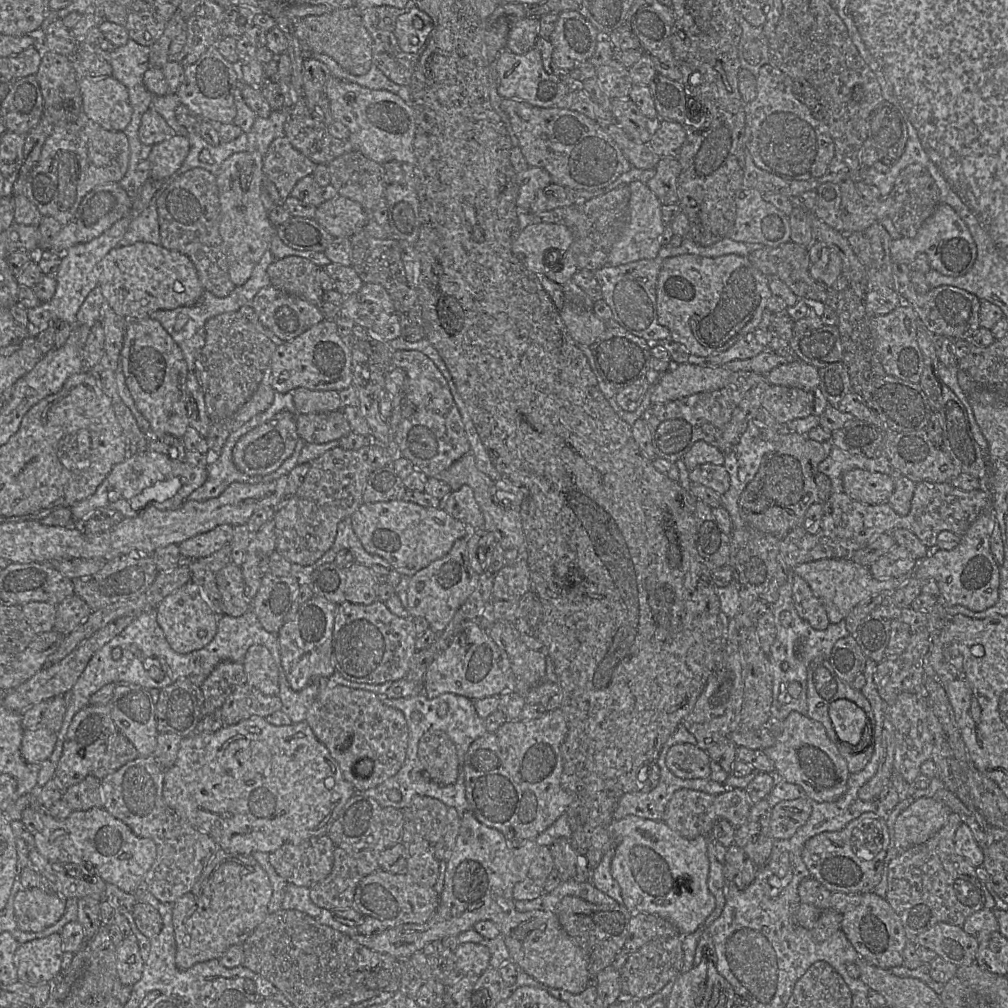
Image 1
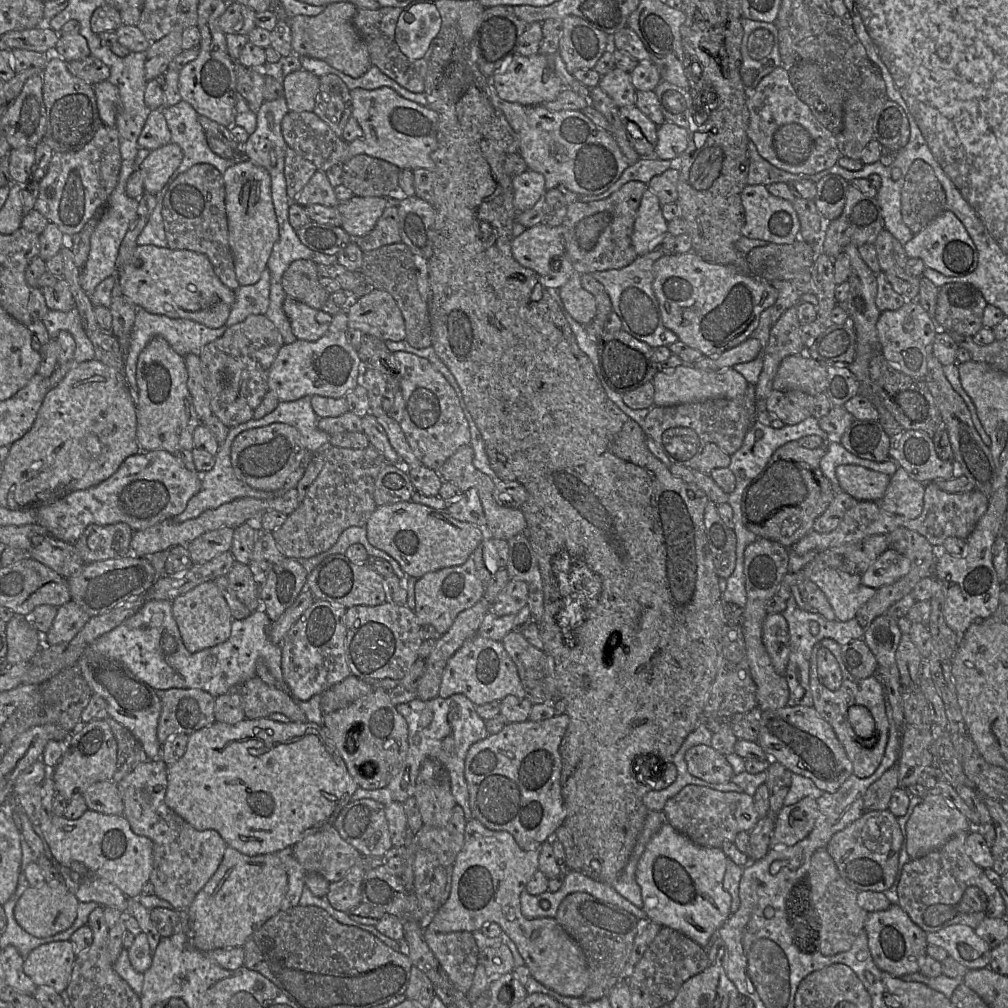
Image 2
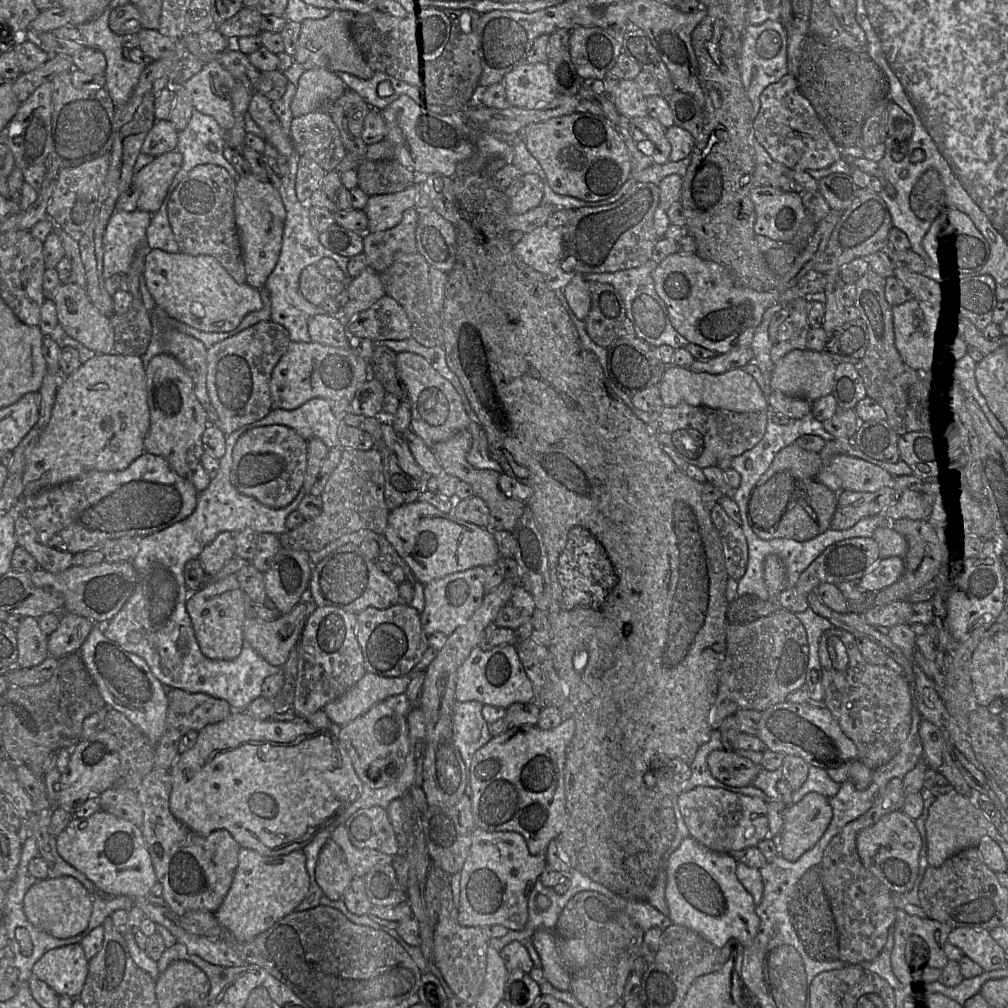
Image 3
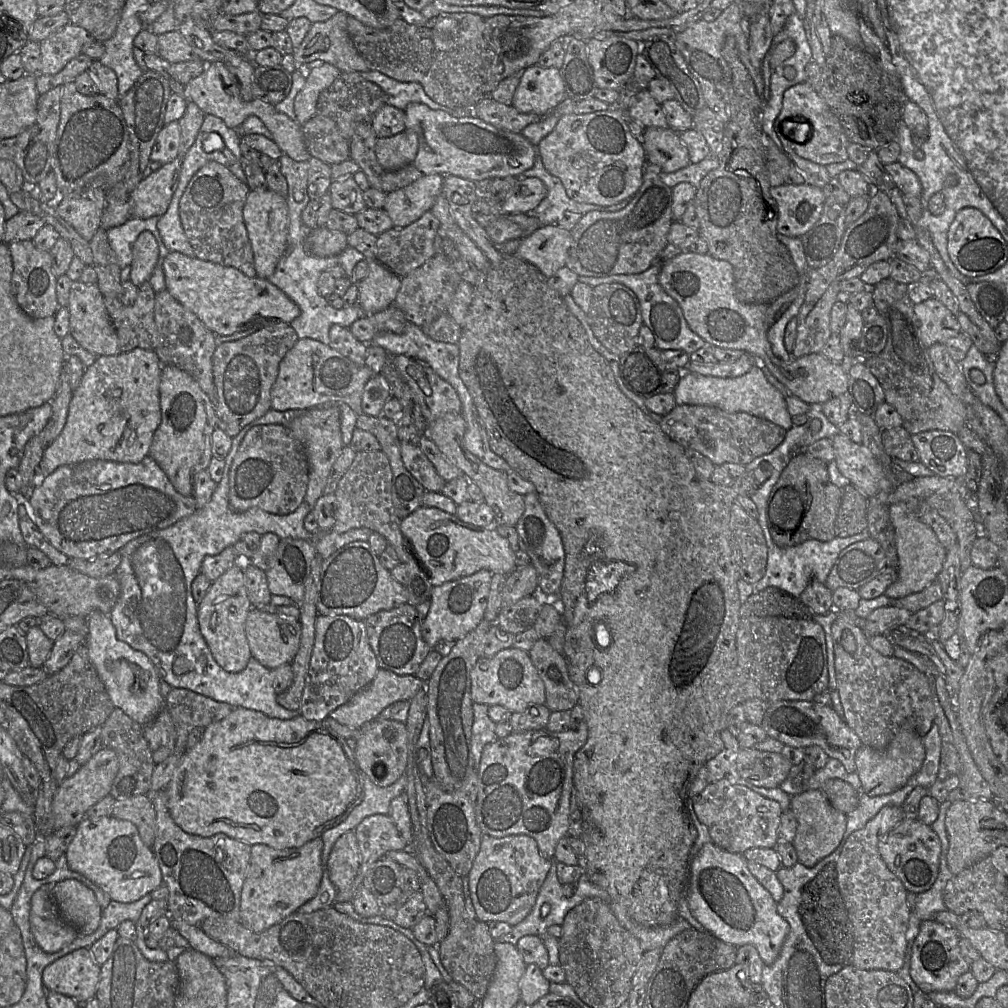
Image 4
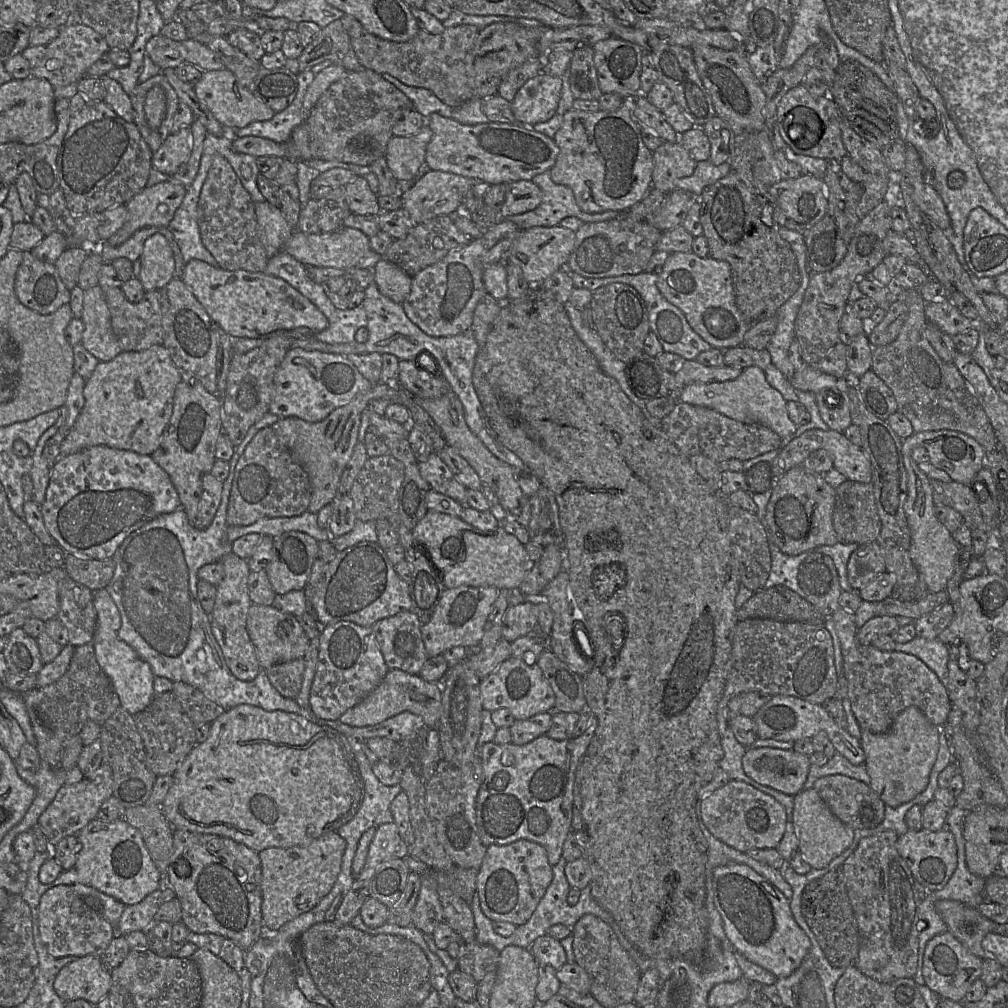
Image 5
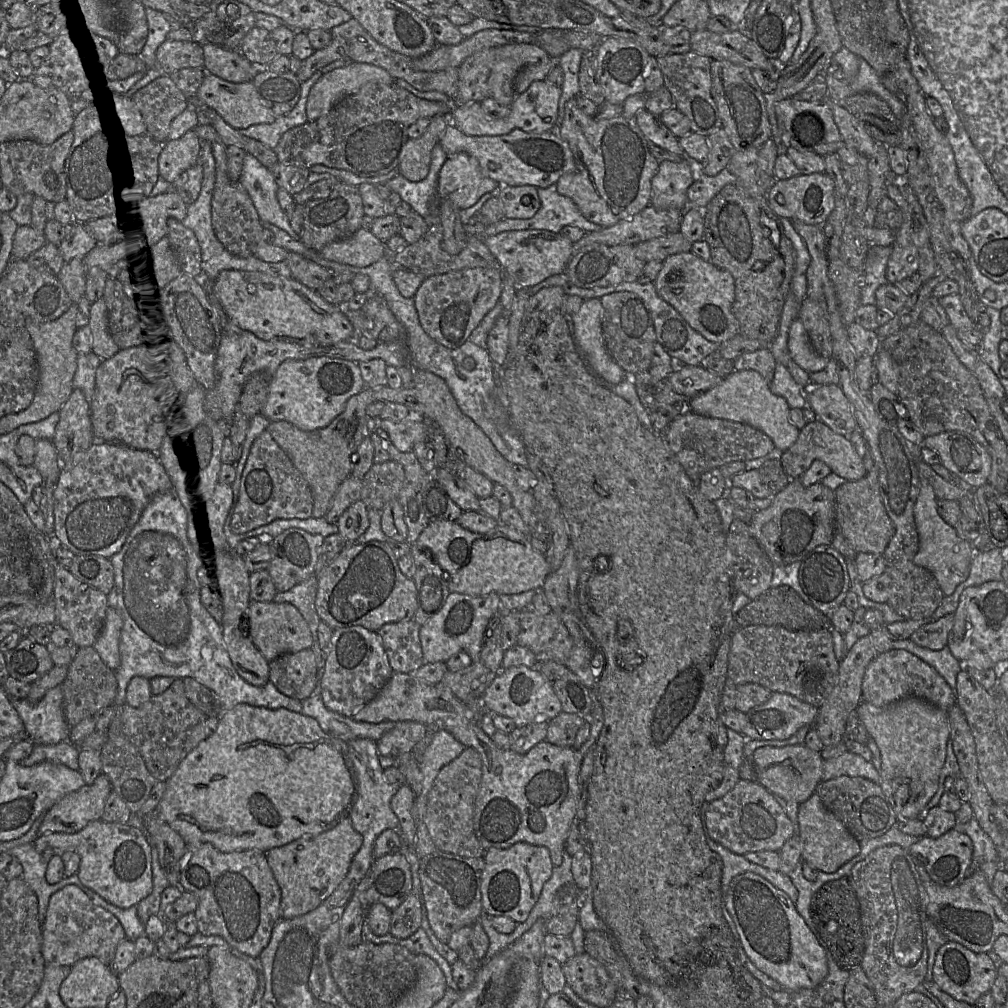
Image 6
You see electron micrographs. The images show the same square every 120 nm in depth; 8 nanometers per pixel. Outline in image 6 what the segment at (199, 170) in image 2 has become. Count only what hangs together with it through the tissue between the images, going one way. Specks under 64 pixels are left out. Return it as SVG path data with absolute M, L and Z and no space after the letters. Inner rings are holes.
M199 123L194 128L198 137L202 142L209 142L212 148L212 153L215 158L215 185L211 202L211 214L212 214L212 226L218 240L232 255L245 258L250 255L254 255L254 246L259 242L271 243L271 233L265 230L263 222L259 218L259 215L254 207L252 200L250 199L247 191L240 183L240 181L232 181L227 172L227 146L223 143L221 137L211 124Z

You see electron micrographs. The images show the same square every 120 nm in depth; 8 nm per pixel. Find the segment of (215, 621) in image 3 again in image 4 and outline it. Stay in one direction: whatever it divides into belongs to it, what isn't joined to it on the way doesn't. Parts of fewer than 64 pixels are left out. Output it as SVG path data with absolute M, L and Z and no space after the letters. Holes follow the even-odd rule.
M237 565L213 581L205 597L197 604L200 632L215 661L227 672L241 672L252 657L245 634L245 622L252 608L244 583L244 570Z

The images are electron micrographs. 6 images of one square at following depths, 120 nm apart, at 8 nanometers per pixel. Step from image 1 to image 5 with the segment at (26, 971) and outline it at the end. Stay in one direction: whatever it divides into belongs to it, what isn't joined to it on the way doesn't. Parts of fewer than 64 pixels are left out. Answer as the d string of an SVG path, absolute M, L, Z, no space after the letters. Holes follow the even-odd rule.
M86 955L77 957L59 971L54 980L53 987L58 997L64 1002L81 999L92 1005L97 1005L109 993L111 974L110 971L104 968L99 956Z

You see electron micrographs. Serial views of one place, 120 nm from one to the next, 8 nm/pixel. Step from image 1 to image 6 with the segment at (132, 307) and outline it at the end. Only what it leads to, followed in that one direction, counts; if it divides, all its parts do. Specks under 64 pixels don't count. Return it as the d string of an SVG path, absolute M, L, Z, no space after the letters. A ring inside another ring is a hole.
M224 270L205 286L207 294L211 292L217 298L231 322L264 341L284 340L304 347L319 347L331 346L352 338L353 326L341 308L342 305L328 303L317 291L304 286L292 277L272 276L263 272Z

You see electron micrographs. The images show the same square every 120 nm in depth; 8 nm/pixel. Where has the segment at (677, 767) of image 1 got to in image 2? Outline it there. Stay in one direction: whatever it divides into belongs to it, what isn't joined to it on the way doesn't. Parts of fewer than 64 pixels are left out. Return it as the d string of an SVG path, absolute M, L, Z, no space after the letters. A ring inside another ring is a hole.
M695 745L685 754L688 772L707 782L730 782L735 775L726 756L708 745Z

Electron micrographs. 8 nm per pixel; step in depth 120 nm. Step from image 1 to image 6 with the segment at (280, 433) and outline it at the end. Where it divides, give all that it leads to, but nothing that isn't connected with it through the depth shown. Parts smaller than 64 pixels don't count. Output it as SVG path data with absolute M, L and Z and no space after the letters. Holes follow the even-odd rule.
M264 430L250 448L241 476L238 500L230 520L231 531L242 534L278 519L307 519L312 517L312 509L310 486L286 453Z

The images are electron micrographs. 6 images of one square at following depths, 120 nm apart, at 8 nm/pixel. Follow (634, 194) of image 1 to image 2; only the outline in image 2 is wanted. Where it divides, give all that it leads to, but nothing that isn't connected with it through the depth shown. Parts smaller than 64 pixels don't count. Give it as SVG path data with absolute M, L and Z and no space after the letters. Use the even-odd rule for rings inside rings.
M646 190L641 198L632 233L632 245L638 256L654 250L658 240L668 233L658 197Z

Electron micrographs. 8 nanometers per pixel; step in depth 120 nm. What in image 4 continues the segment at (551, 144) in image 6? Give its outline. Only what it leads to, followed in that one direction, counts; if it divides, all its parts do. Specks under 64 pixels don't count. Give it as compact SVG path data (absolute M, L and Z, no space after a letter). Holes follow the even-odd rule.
M421 103L408 104L404 113L404 132L414 132L419 137L412 165L423 175L457 176L476 183L509 176L519 178L534 165L537 158L536 146L521 133L497 128L475 116L454 117Z

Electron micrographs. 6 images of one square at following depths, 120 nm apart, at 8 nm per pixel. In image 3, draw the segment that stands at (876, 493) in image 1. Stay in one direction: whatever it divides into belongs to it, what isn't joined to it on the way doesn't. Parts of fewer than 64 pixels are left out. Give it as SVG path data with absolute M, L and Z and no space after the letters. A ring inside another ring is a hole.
M845 454L832 457L830 460L830 469L841 481L842 489L853 492L873 493L890 486L895 478L879 466Z

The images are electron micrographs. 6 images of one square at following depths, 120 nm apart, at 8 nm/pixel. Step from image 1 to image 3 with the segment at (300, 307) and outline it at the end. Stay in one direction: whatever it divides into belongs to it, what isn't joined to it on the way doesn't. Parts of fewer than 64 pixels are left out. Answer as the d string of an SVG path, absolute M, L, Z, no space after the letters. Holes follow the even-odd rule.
M316 315L308 321L308 333L312 342L326 346L348 349L351 339L346 325L333 315Z

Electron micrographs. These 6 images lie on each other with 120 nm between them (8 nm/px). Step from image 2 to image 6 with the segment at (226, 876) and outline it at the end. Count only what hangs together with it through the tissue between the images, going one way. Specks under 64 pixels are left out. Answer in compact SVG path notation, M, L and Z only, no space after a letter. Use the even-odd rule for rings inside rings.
M349 818L344 819L333 829L313 837L302 837L284 846L275 847L265 856L274 878L281 890L280 919L291 919L308 913L329 897L345 878L355 854L363 844L363 837L358 833Z

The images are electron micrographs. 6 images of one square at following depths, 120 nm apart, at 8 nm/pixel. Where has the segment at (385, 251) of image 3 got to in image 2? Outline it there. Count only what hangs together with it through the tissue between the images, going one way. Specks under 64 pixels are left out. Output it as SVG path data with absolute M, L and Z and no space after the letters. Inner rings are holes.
M396 201L389 203L371 232L353 240L356 241L363 252L372 251L389 244L400 243L401 236Z

